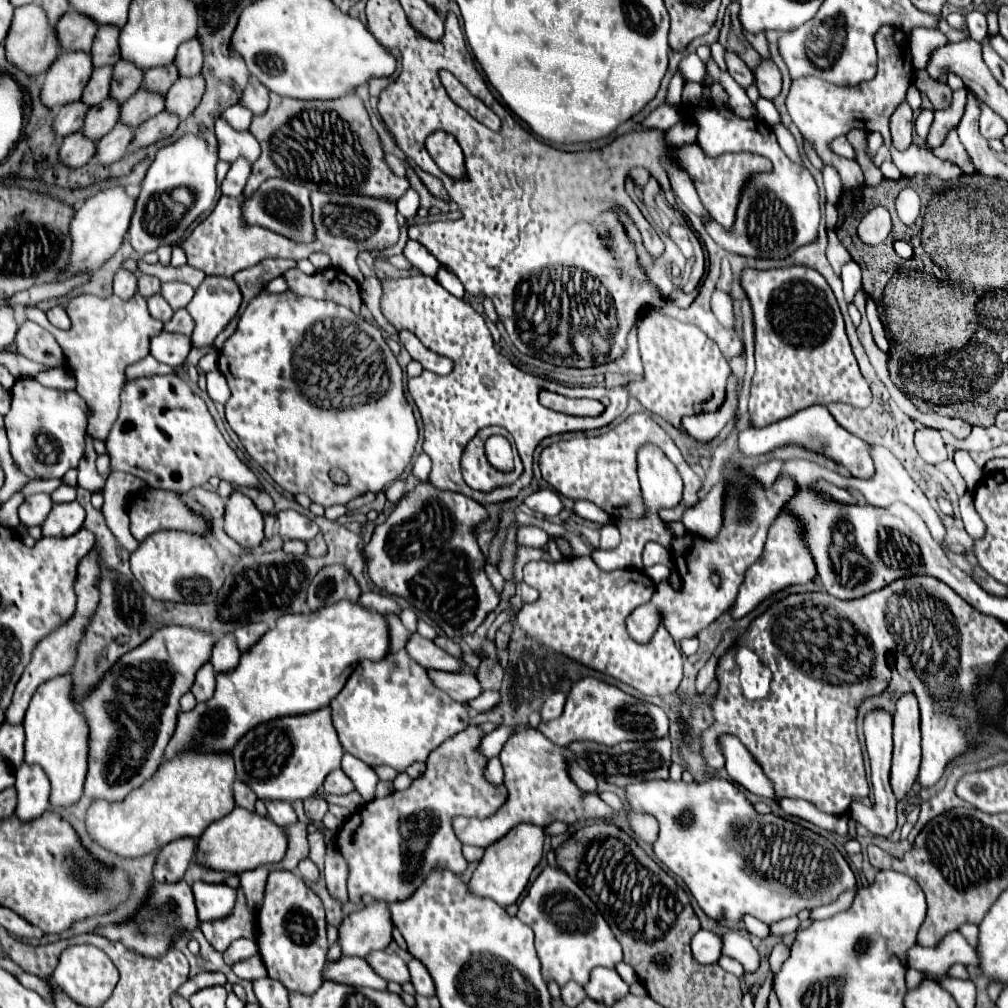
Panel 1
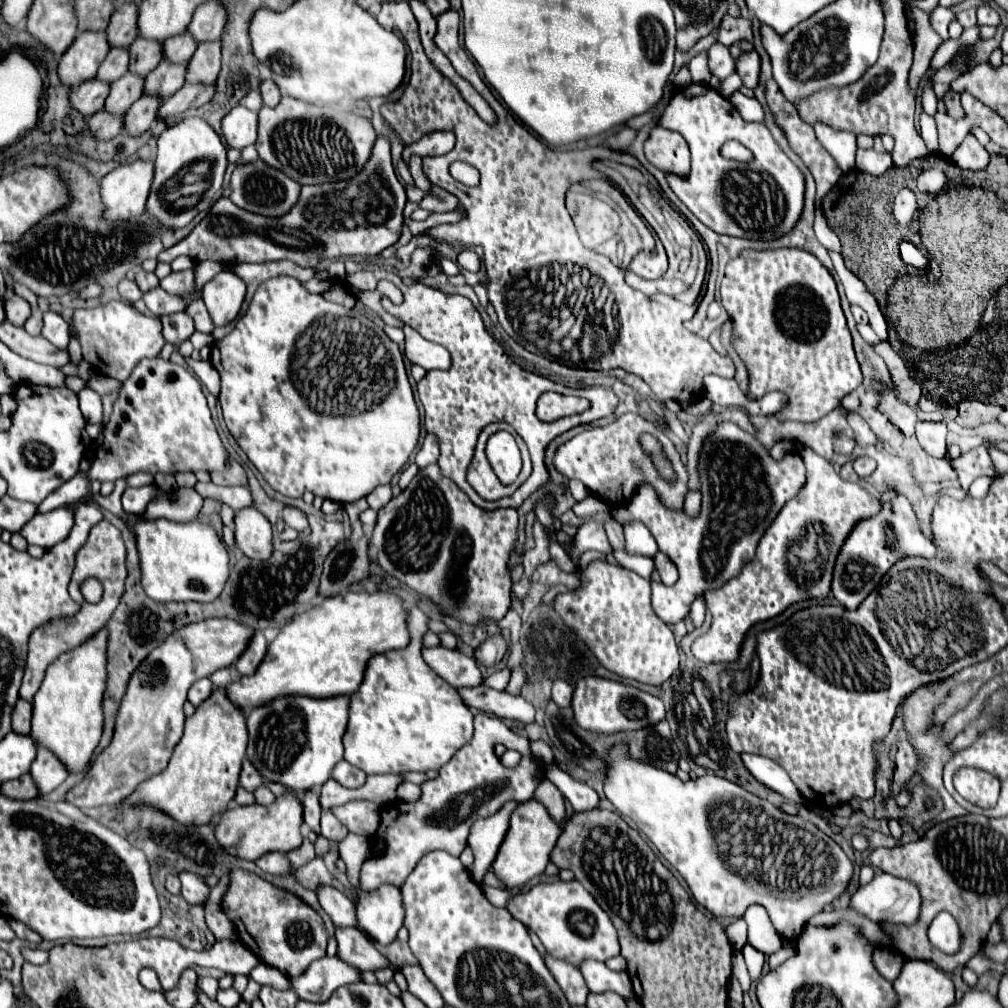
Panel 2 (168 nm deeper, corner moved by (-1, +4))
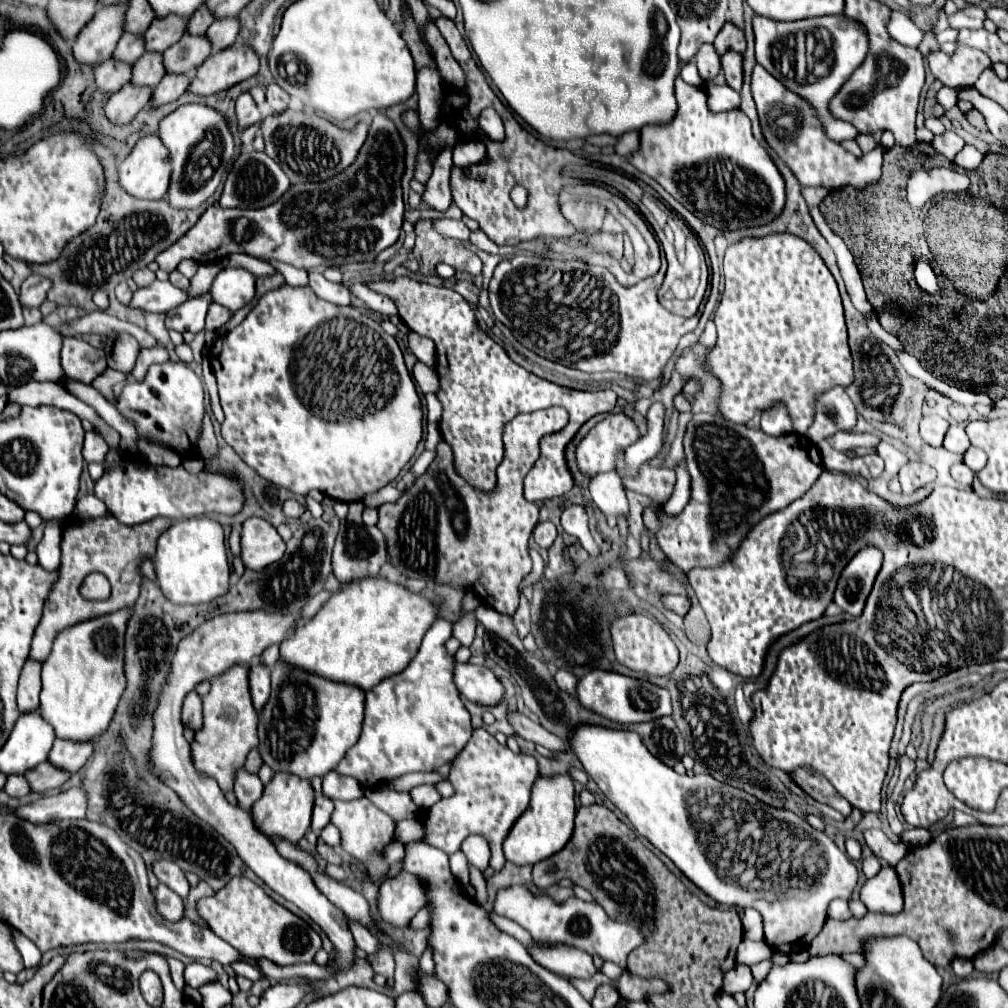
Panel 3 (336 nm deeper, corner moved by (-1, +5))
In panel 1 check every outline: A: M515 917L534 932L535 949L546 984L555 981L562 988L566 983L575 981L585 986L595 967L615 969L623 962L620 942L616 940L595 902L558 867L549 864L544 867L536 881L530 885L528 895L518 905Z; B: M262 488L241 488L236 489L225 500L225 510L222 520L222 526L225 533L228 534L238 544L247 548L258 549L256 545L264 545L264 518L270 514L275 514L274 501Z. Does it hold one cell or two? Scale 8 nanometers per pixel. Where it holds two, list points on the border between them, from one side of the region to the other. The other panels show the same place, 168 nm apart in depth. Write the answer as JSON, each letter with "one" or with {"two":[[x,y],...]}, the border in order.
{"A":"one","B":{"two":[[239,489],[252,502],[263,515]]}}

